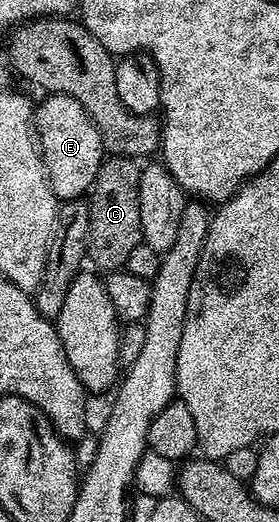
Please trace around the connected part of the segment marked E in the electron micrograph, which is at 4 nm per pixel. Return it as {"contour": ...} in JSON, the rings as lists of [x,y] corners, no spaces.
{"contour":[[[48,93],[43,98],[34,107],[34,131],[38,136],[40,153],[44,156],[50,189],[60,201],[87,196],[106,158],[102,137],[86,109],[82,109],[74,97]]]}

